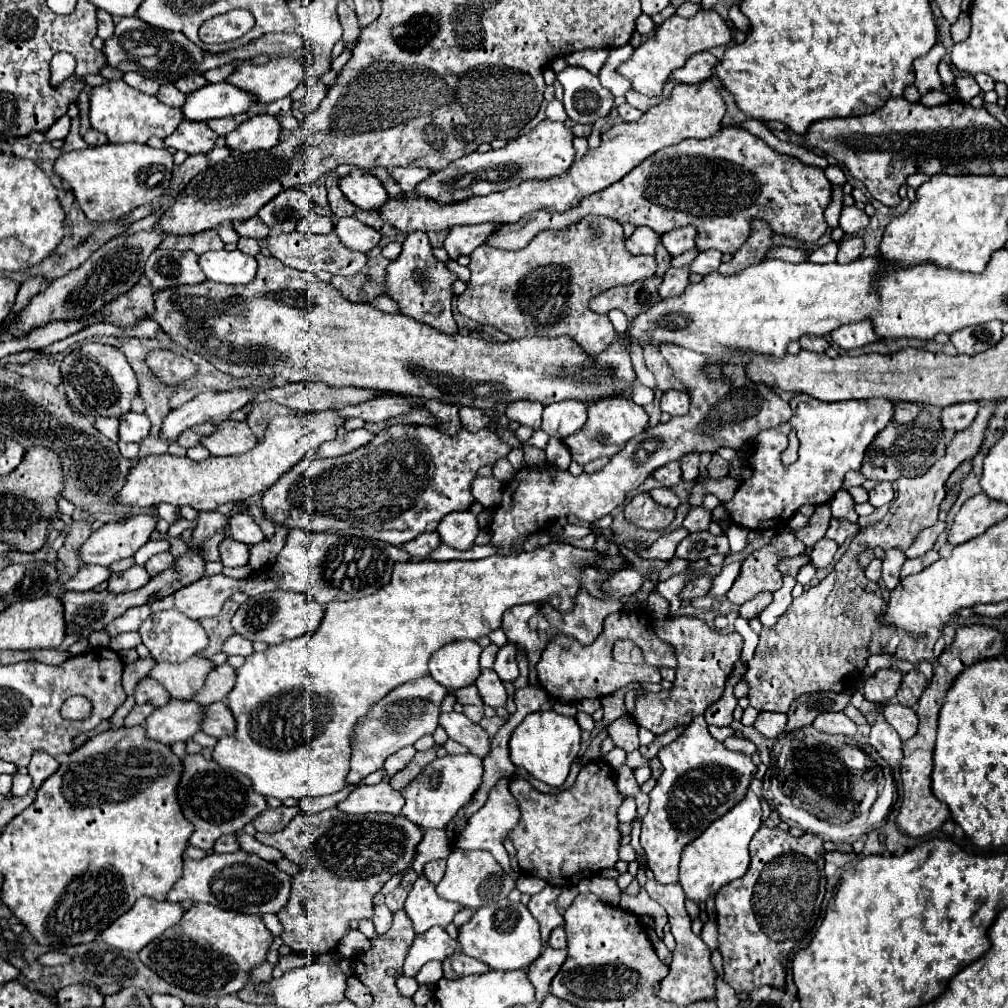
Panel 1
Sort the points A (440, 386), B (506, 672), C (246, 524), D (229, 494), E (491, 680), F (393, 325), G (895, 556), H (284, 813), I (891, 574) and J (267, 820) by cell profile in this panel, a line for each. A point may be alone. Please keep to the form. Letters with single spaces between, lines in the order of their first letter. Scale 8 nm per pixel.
A F
B
C
D
E
G I
H J

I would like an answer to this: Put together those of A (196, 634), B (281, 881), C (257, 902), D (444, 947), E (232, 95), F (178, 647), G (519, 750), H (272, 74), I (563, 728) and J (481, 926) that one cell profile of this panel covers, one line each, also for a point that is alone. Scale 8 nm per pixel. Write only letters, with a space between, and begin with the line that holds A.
A F
B C
D
E
G I
H
J

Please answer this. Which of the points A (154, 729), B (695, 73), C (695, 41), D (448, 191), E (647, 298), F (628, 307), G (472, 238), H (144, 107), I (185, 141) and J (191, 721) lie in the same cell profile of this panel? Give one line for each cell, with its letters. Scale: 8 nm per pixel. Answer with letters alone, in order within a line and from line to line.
A J
B
C
D
E F
G
H
I

